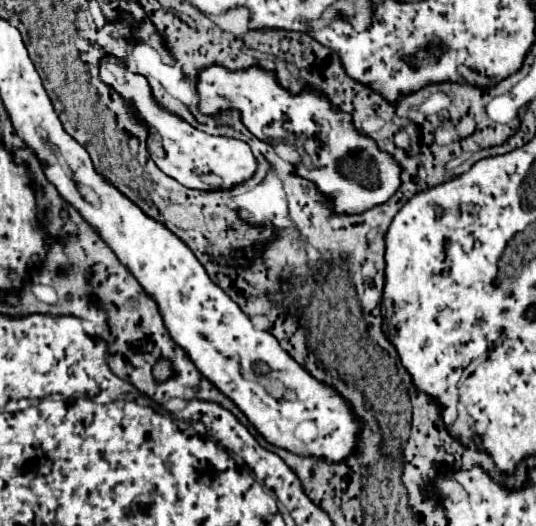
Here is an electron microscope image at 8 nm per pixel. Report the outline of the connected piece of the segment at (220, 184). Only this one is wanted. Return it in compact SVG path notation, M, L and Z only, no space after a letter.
M106 54L104 60L100 60L100 80L110 86L118 96L124 96L128 100L128 106L132 108L132 114L136 122L144 122L150 140L148 140L148 152L154 164L170 178L180 182L184 188L200 190L200 192L212 192L212 190L232 190L234 186L250 180L258 168L258 160L254 158L250 146L244 140L236 138L224 138L224 136L212 136L206 132L196 130L186 120L176 116L174 112L168 112L164 106L156 104L156 98L152 96L150 84L142 74L132 72L124 60Z

